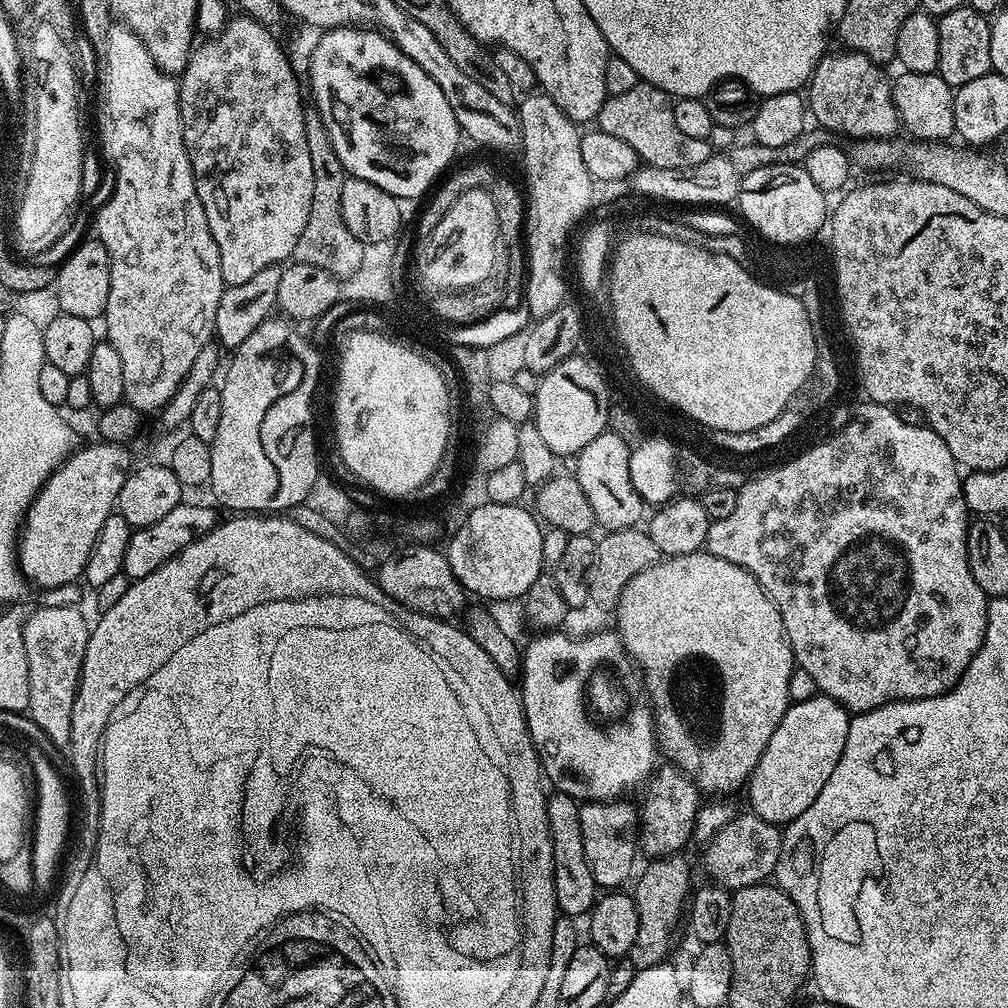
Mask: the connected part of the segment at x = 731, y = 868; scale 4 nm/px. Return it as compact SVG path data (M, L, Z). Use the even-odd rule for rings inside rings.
M744 810L741 816L740 813L733 815L732 820L726 822L726 826L719 828L716 835L707 841L705 848L708 848L704 852L704 868L708 871L707 879L729 890L745 888L765 883L775 873L778 858L782 854L782 832L777 825L758 818L750 810Z

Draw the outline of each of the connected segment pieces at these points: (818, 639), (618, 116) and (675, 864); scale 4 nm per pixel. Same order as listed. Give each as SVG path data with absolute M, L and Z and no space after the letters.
M864 402L864 405L856 412L856 417L845 426L841 432L833 434L829 440L824 440L821 444L816 444L813 448L805 450L801 456L796 456L793 460L788 460L785 464L780 464L777 468L772 468L769 472L764 472L761 476L745 479L745 482L738 489L736 497L738 498L738 506L734 506L734 510L727 518L718 518L711 521L708 525L708 542L706 551L714 554L718 558L726 558L726 562L734 562L734 566L742 566L750 574L754 574L754 578L758 578L758 582L766 590L768 597L774 602L774 606L778 606L778 610L782 614L782 622L784 629L788 635L788 641L792 647L792 659L802 669L806 670L806 674L814 677L817 689L823 695L834 698L848 709L849 713L869 712L883 704L892 704L896 700L921 700L922 698L930 698L931 696L941 696L943 692L951 690L957 682L962 678L962 674L970 666L970 662L974 658L974 654L978 654L978 650L984 641L986 634L986 626L988 625L988 602L989 597L985 596L982 586L978 586L978 582L974 582L974 574L970 574L970 562L966 558L966 534L970 523L970 513L966 502L964 501L964 485L962 483L962 472L958 467L955 458L950 454L950 446L946 446L946 442L942 442L942 438L932 428L925 426L923 423L911 424L908 420L903 420L899 416L895 407L886 404L874 404Z
M639 82L629 91L623 94L614 94L605 100L602 110L596 115L594 124L599 131L618 138L621 142L627 142L634 150L634 154L638 154L638 158L647 167L665 168L666 170L686 170L686 166L698 166L702 162L706 162L706 158L710 158L714 151L708 140L702 138L689 138L684 131L674 122L674 110L672 109L674 100L668 93L658 90L658 86L653 84L645 84Z
M681 855L657 857L652 861L648 862L648 866L641 874L640 878L637 877L635 881L636 890L632 892L633 900L638 910L639 926L638 926L638 937L634 940L634 945L631 950L628 951L628 960L631 961L637 971L642 969L648 969L652 965L663 963L663 960L670 948L672 942L671 938L674 934L674 930L678 924L678 920L683 917L684 909L690 894L690 868L687 862L684 860L685 857Z

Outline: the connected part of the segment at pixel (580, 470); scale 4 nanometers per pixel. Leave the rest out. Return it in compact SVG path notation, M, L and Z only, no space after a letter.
M605 430L590 446L586 446L575 457L576 481L582 486L582 494L586 494L590 502L590 510L594 510L594 518L601 529L617 532L623 528L635 528L641 522L640 515L646 510L643 498L635 492L630 480L630 444L623 435Z

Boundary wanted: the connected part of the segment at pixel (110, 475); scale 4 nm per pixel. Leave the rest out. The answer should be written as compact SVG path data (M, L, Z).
M95 443L77 447L49 474L24 517L18 537L20 571L25 581L33 580L43 590L76 584L83 577L94 538L102 522L113 515L124 478L133 467L125 445Z

